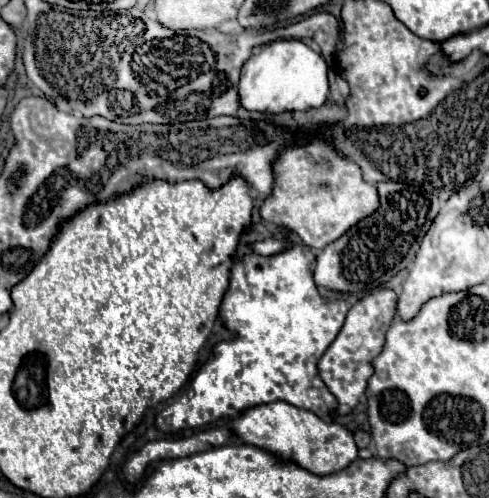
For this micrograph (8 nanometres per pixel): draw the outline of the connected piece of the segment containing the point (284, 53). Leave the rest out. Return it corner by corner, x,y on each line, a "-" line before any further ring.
275,40
265,44
257,54
253,54
243,70
239,82
241,104
247,110
257,112
291,112
309,110
325,104
329,94
327,64
321,54
313,52
301,40

